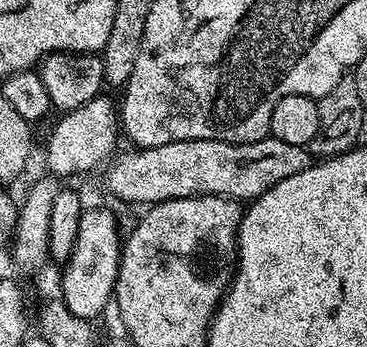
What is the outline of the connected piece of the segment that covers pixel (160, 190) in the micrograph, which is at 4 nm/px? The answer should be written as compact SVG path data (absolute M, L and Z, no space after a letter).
M270 136L256 142L181 140L153 148L131 148L128 154L121 154L106 167L107 190L123 202L147 202L143 204L202 194L254 200L281 184L281 180L289 180L289 176L297 176L297 172L305 172L313 165L308 147L285 144L285 140Z

